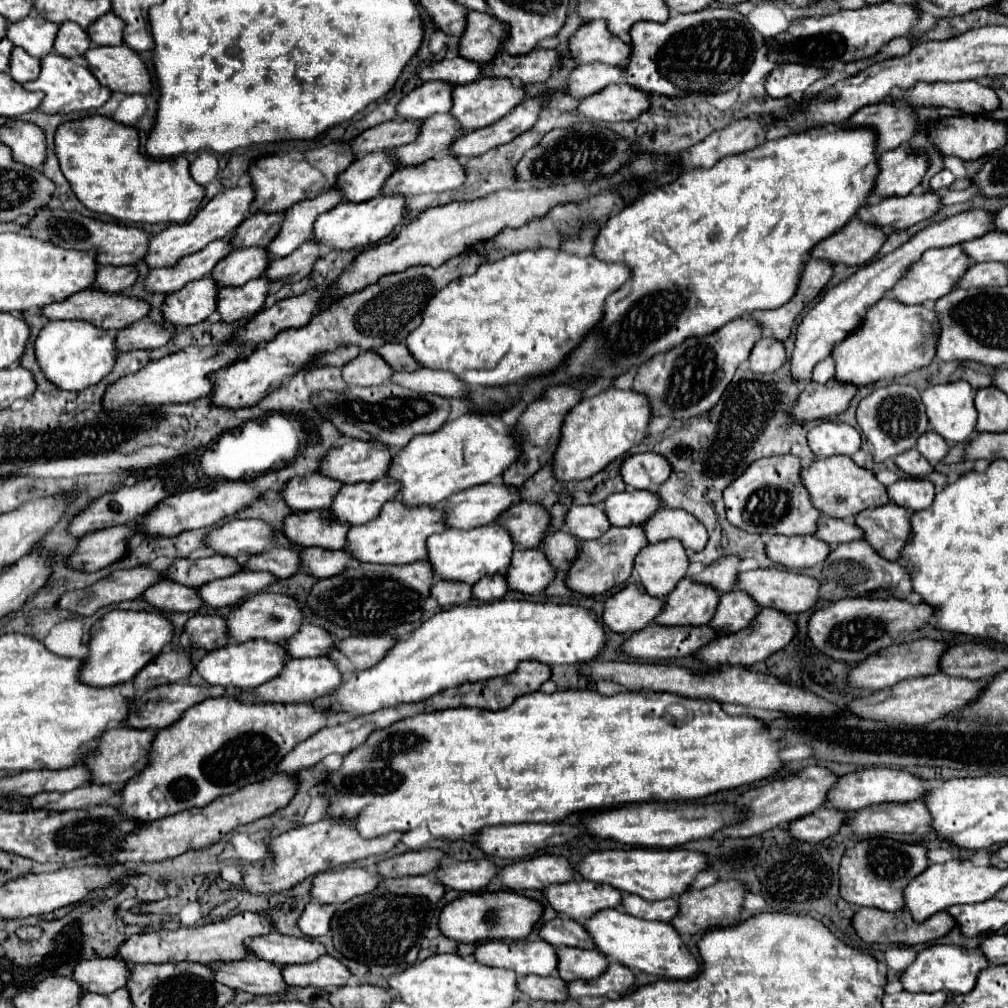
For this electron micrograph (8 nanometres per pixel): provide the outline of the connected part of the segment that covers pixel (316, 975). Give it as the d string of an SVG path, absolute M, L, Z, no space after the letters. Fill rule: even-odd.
M328 954L312 964L284 966L282 974L290 986L316 986L322 990L346 986L348 980L352 978L352 972L340 960Z

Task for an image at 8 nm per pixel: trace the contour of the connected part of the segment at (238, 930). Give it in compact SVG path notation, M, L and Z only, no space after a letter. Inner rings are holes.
M242 912L232 918L220 920L216 924L206 924L198 928L178 928L178 930L158 930L158 932L148 932L148 934L134 934L130 936L118 950L118 956L126 962L182 962L182 960L192 960L200 964L224 964L224 962L238 962L244 958L254 960L256 956L248 952L246 942L274 932L274 922L266 914L256 914L256 912Z

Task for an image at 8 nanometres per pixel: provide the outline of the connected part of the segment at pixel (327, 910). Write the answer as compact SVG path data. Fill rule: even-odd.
M310 902L298 922L300 930L310 936L310 938L320 938L330 930L330 922L334 916L336 908L332 904L318 904Z

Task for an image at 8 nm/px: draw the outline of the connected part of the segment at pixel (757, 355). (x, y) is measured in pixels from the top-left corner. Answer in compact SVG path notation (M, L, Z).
M760 338L750 352L748 368L758 374L774 372L776 368L784 364L784 358L786 358L786 352L784 352L782 342L774 338Z

